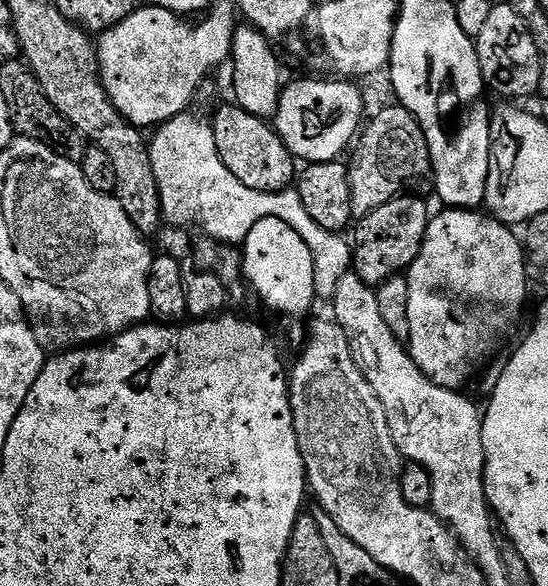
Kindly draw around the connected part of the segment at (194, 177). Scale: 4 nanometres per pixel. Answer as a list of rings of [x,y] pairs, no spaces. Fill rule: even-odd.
[[[190,115],[173,116],[153,133],[154,140],[152,136],[149,141],[152,170],[156,174],[156,186],[162,199],[163,221],[178,228],[198,223],[209,239],[233,245],[234,224],[249,226],[260,222],[265,216],[280,218],[280,222],[288,222],[296,234],[303,236],[308,250],[312,250],[315,295],[319,299],[333,299],[336,286],[353,263],[353,249],[349,241],[312,222],[308,210],[304,210],[300,202],[298,191],[261,192],[244,186],[244,182],[240,182],[240,178],[224,166],[216,150],[213,127],[207,121],[205,124],[200,117]]]

